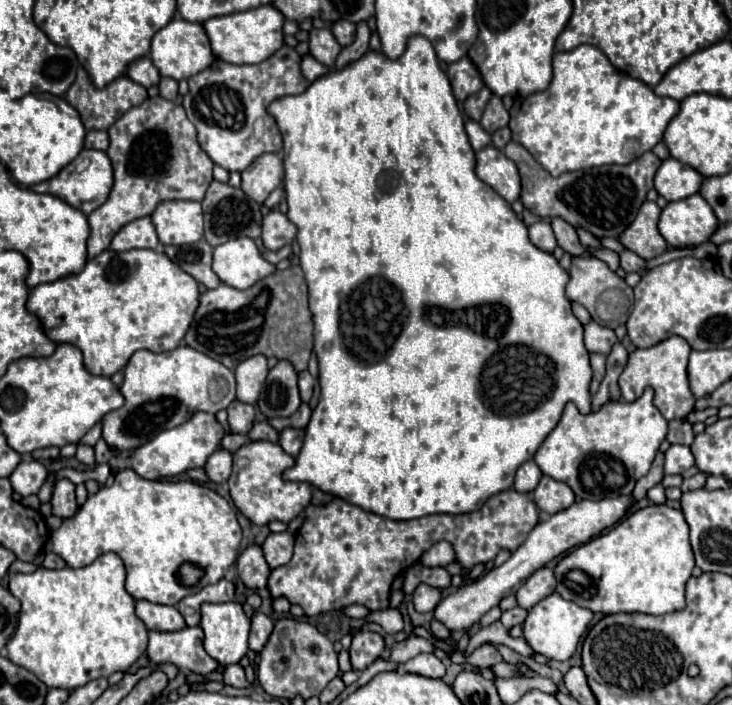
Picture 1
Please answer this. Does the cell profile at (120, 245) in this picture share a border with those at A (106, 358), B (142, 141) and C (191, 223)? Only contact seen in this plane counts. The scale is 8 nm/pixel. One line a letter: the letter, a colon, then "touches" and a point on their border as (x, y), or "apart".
A: touches (132, 249)
B: touches (124, 225)
C: touches (155, 230)

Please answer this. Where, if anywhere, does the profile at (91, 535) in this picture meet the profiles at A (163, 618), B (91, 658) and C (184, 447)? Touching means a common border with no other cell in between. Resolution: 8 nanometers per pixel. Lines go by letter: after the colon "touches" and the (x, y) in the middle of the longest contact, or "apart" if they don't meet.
A: touches (155, 603)
B: touches (123, 567)
C: touches (141, 475)

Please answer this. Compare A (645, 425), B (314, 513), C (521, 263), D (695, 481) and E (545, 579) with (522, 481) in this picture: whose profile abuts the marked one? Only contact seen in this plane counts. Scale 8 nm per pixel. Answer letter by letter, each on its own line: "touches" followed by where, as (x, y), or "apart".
A: touches (537, 466)
B: touches (520, 492)
C: touches (517, 470)
D: apart
E: apart

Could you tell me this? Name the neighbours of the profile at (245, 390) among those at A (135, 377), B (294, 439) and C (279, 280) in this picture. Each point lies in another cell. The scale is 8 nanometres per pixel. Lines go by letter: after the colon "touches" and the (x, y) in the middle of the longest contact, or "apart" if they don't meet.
A: touches (235, 384)
B: apart
C: touches (248, 357)

